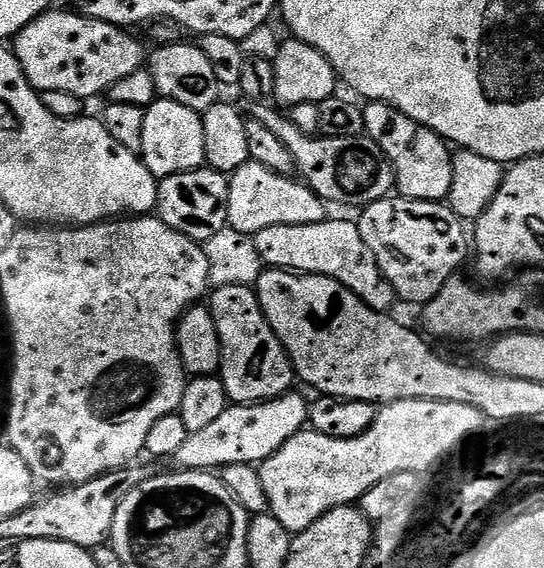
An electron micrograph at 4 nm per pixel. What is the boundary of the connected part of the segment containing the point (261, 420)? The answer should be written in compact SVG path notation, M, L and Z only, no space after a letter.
M297 390L287 391L279 398L264 400L261 404L230 403L216 422L211 422L204 430L189 433L179 454L172 456L172 463L178 469L191 472L220 470L236 464L260 466L267 458L271 458L271 454L291 442L291 438L306 431L310 407L310 401L305 401Z

